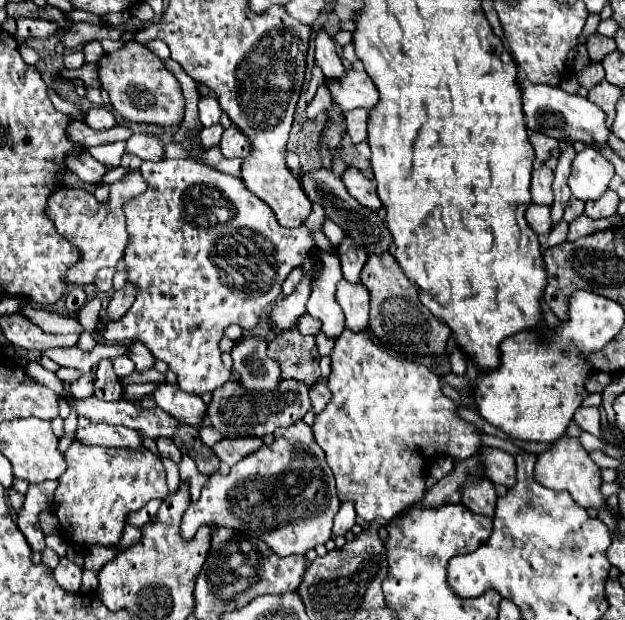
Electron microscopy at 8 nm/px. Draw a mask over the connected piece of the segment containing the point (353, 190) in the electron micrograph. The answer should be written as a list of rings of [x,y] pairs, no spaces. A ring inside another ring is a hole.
[[[350,167],[350,169],[346,169],[346,171],[342,173],[342,181],[344,181],[348,193],[350,193],[362,207],[366,207],[366,209],[370,209],[370,211],[380,211],[382,203],[380,203],[380,199],[378,199],[378,195],[376,195],[376,185],[374,185],[372,179],[368,179],[368,177],[366,177],[364,173],[360,173],[358,169]]]

